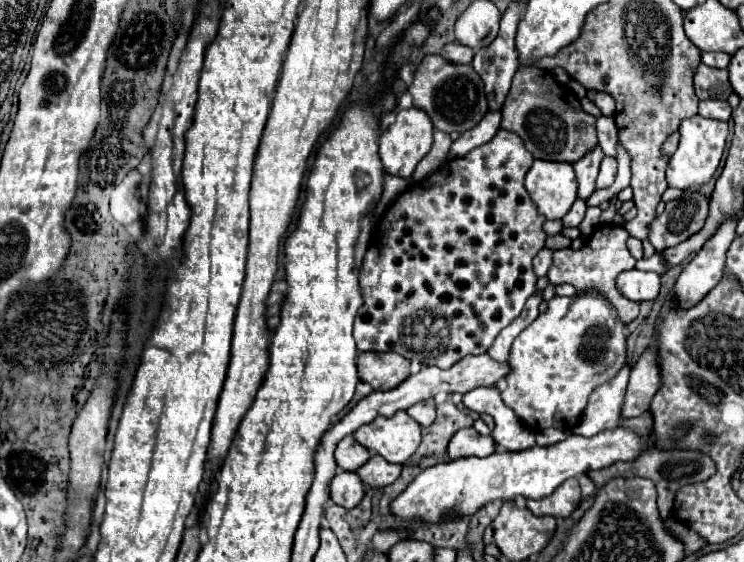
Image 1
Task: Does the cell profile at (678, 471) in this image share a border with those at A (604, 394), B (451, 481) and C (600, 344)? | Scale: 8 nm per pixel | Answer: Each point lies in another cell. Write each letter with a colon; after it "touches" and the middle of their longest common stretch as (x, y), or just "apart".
A: apart
B: touches (622, 460)
C: apart

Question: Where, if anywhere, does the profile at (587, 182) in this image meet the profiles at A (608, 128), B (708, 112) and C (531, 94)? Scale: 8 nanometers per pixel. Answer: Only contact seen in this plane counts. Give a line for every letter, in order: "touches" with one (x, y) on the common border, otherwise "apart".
A: touches (601, 150)
B: apart
C: touches (585, 154)

